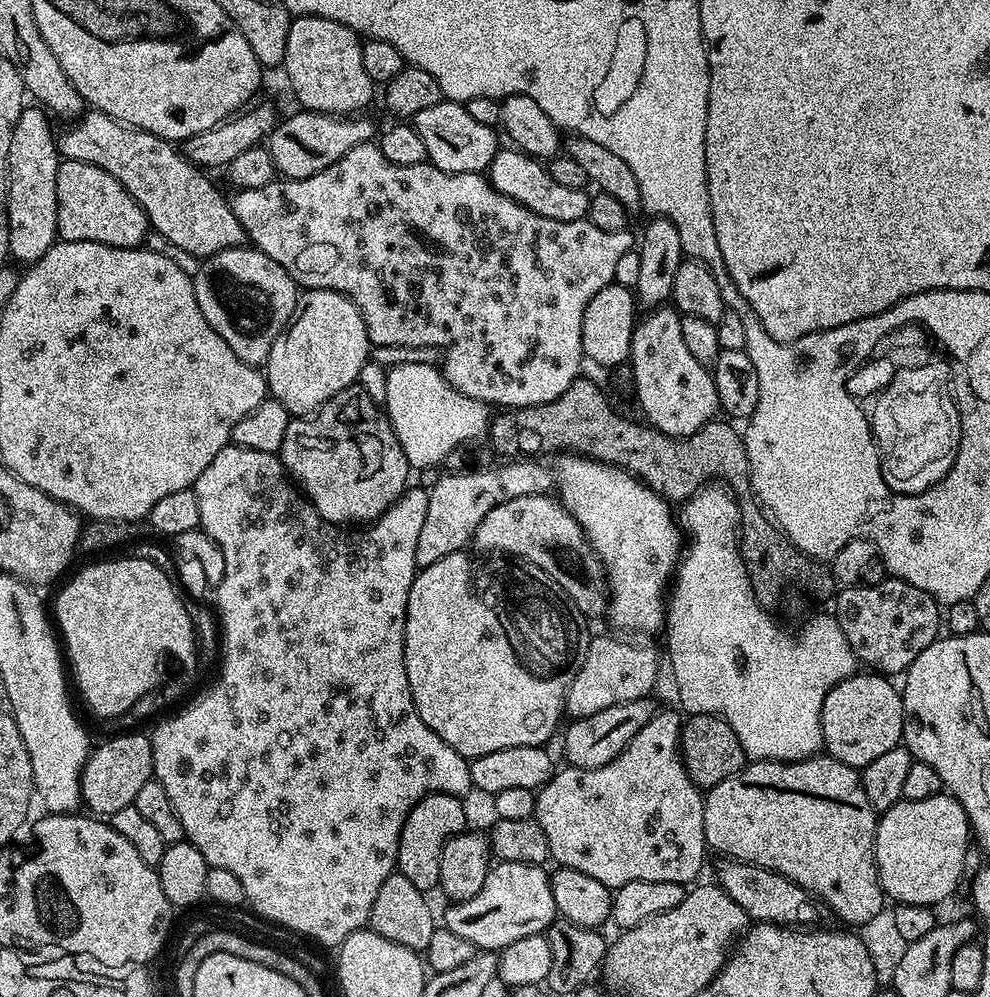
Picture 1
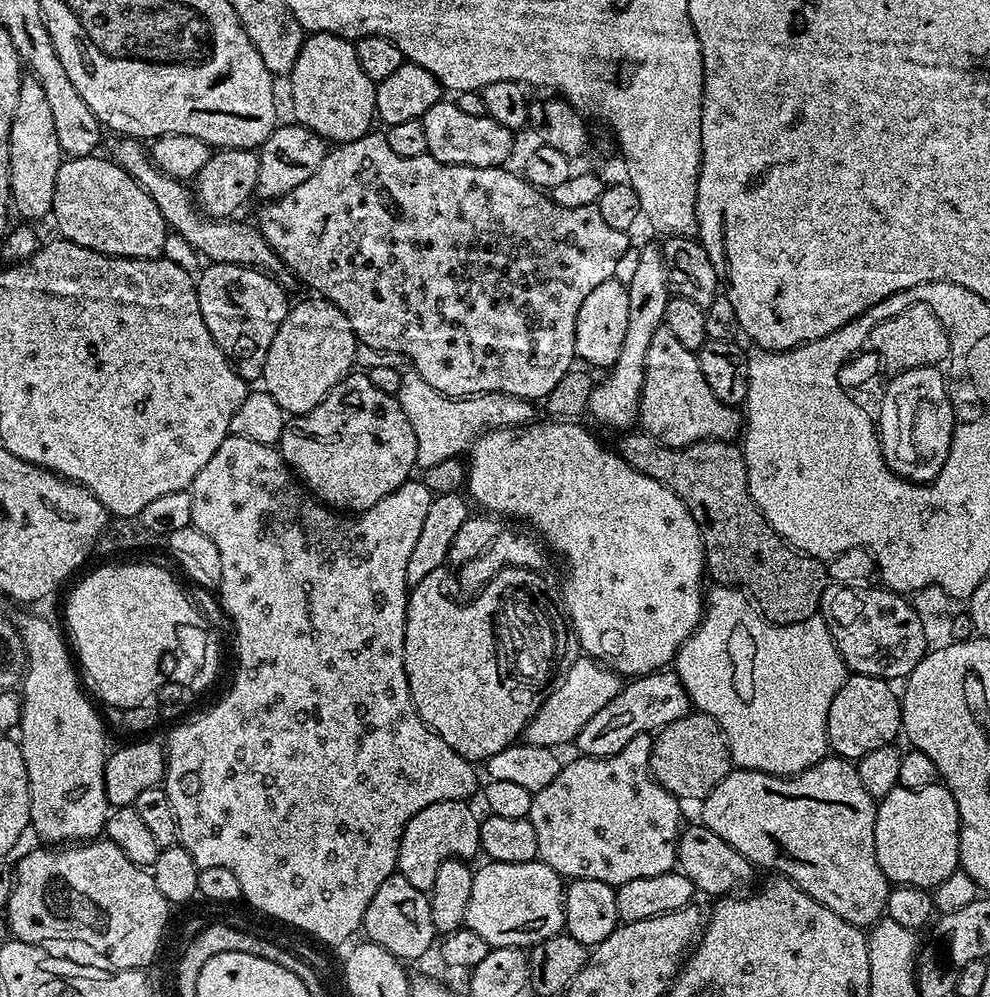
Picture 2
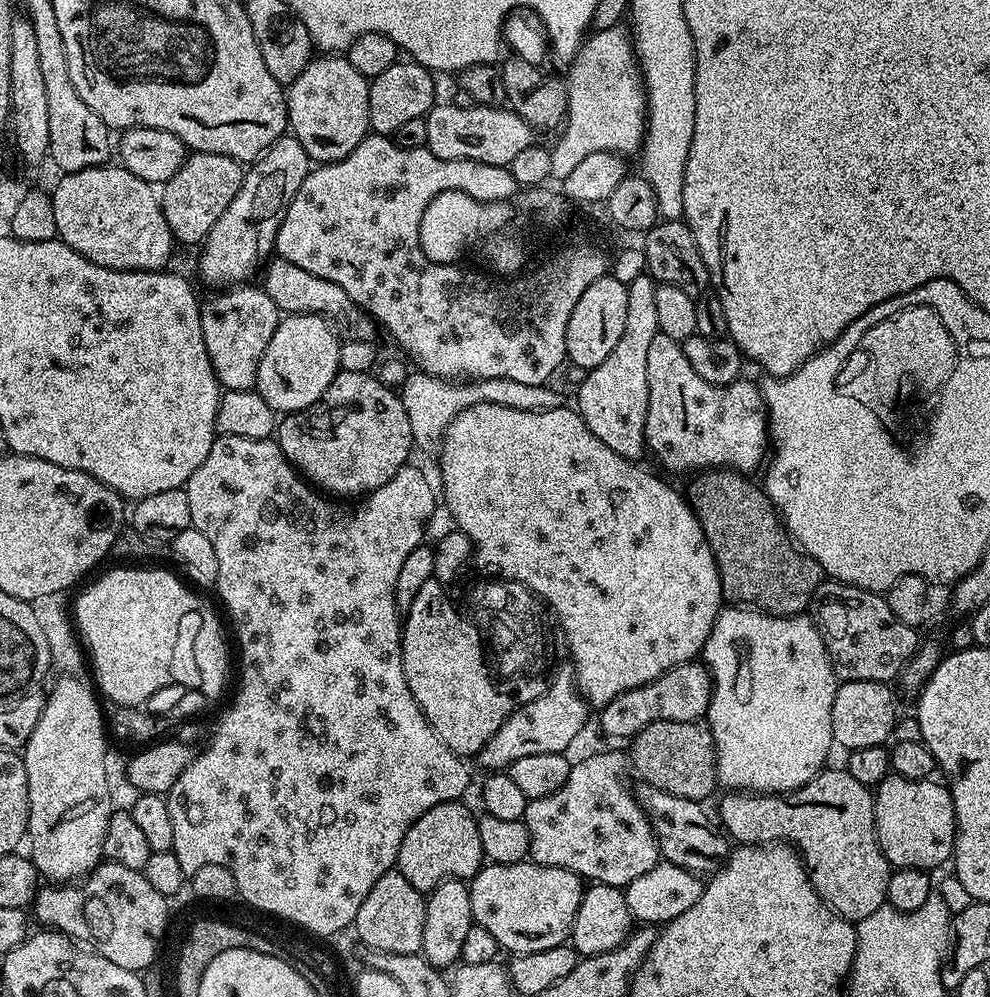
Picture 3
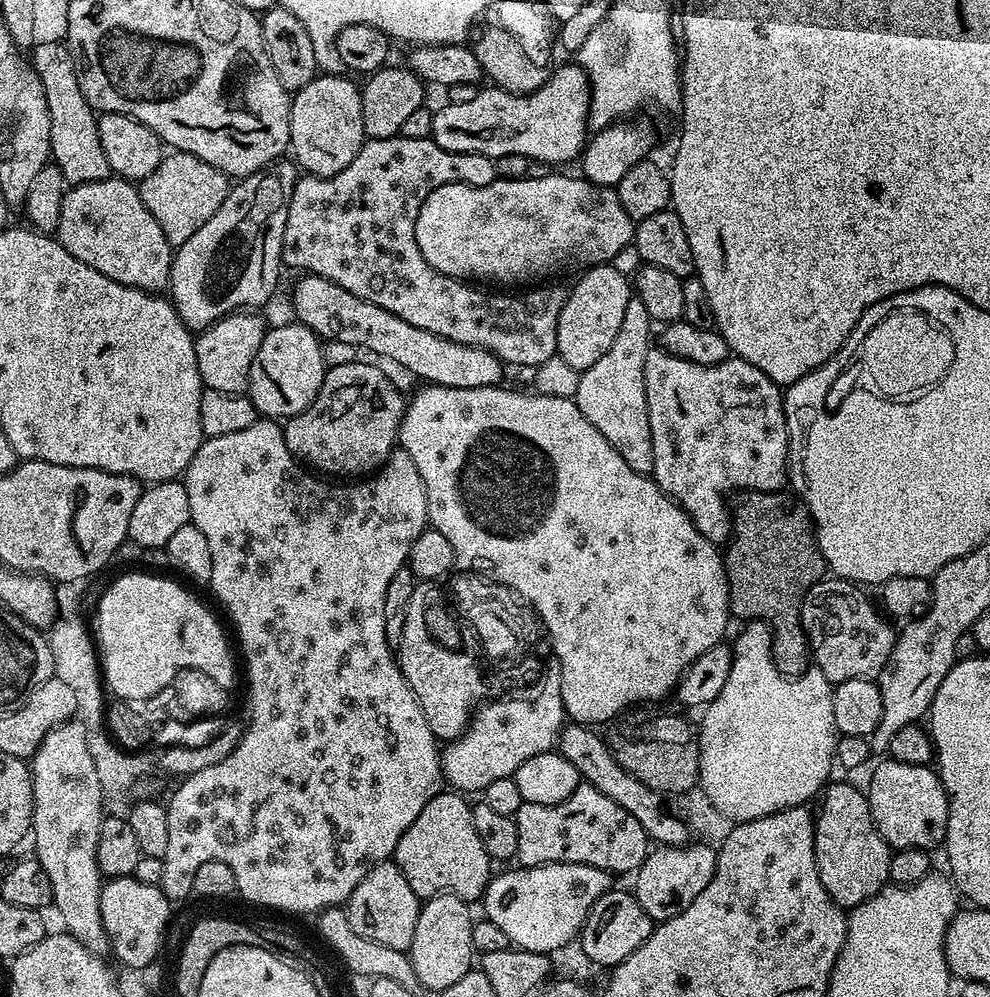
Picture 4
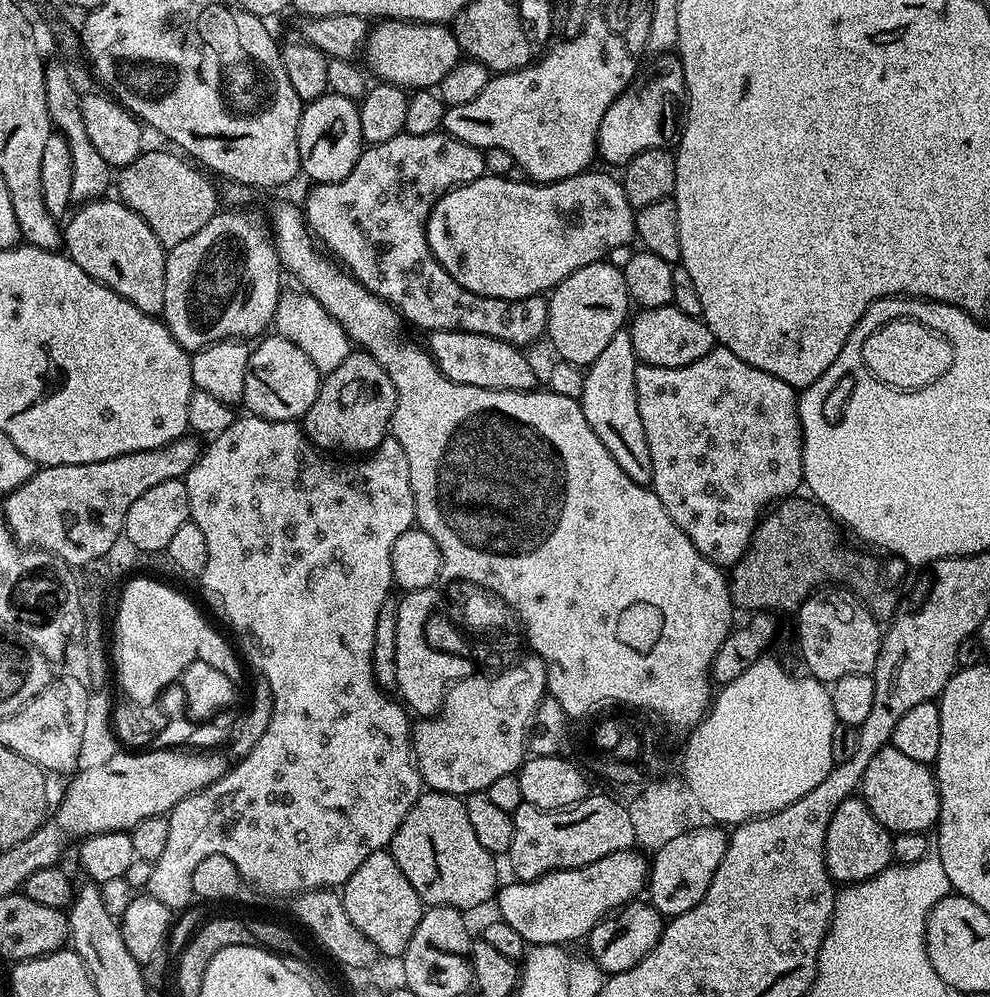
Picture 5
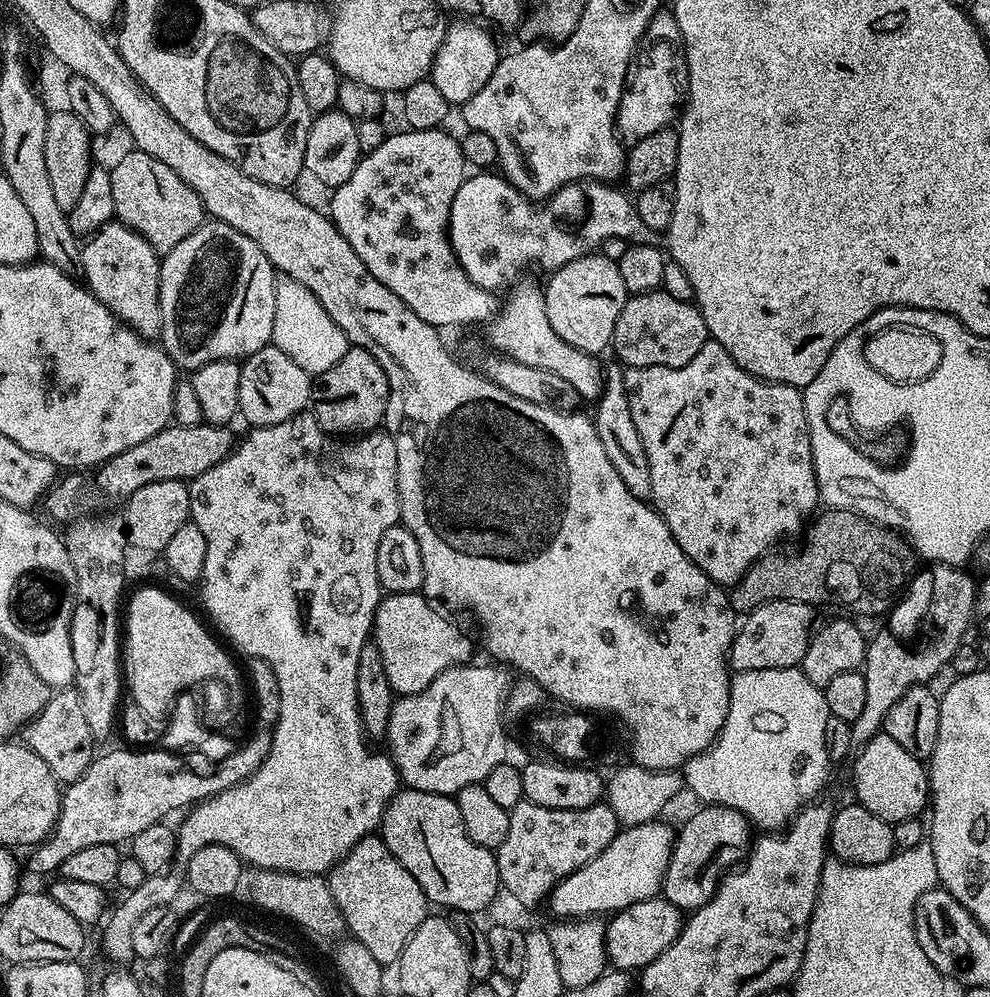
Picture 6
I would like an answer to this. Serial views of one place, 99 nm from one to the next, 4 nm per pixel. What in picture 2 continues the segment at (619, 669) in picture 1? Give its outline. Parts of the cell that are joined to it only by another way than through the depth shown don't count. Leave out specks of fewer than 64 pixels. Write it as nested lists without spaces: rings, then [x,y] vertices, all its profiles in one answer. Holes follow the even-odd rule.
[[[587,655],[573,659],[565,668],[563,677],[555,690],[545,696],[540,707],[531,713],[529,722],[524,727],[522,736],[527,743],[543,748],[559,749],[559,744],[571,745],[577,734],[610,702],[618,695],[622,687],[622,677],[619,672],[612,671],[601,661]]]

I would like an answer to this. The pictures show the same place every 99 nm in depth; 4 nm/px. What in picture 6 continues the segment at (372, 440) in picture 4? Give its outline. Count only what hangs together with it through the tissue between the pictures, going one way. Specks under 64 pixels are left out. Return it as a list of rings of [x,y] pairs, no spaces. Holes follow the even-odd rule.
[[[352,346],[344,357],[339,358],[334,366],[315,377],[310,388],[310,411],[320,424],[320,429],[340,438],[352,438],[357,434],[367,434],[379,429],[384,422],[386,402],[388,401],[388,376],[382,366],[369,352]]]

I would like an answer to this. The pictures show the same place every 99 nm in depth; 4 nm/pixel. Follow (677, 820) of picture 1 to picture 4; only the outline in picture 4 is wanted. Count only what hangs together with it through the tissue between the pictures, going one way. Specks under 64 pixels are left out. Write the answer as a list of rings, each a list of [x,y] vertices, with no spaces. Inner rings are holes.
[[[583,782],[570,798],[557,804],[523,804],[514,819],[518,826],[516,860],[526,868],[535,869],[543,864],[585,864],[610,874],[632,874],[642,866],[650,851],[648,835],[638,826],[638,818]]]

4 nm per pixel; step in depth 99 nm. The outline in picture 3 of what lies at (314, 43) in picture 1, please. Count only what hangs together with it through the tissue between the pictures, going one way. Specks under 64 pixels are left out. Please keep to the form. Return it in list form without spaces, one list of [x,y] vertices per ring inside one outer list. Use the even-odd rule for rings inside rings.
[[[320,54],[298,74],[293,84],[287,85],[288,126],[302,150],[306,150],[309,161],[317,165],[338,162],[369,135],[369,83],[369,77],[354,70],[347,55]]]

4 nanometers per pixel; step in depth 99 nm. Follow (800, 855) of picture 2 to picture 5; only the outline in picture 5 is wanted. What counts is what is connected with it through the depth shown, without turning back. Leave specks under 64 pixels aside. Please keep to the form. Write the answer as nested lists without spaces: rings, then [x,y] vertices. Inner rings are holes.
[[[853,798],[842,802],[838,810],[834,810],[834,818],[830,818],[830,826],[826,830],[824,857],[828,867],[828,875],[837,885],[861,884],[863,880],[873,880],[876,875],[893,863],[892,836],[887,828],[883,828],[870,814],[863,799]]]

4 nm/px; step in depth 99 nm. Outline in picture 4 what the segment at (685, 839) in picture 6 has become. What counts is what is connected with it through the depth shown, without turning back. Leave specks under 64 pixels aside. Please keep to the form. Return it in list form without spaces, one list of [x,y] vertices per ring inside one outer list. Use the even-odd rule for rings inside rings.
[[[689,842],[682,848],[653,847],[649,851],[648,857],[642,862],[642,866],[637,868],[634,873],[634,879],[636,879],[635,898],[652,921],[669,920],[674,918],[674,914],[682,914],[682,910],[686,910],[686,906],[690,906],[690,902],[694,902],[694,898],[698,898],[698,894],[702,894],[702,890],[706,890],[710,878],[714,878],[715,869],[716,848],[709,847],[703,842]]]

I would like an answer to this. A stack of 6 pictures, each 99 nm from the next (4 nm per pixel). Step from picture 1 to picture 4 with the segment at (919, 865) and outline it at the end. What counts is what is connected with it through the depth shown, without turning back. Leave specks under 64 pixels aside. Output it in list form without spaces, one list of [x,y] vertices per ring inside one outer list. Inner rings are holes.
[[[884,758],[868,780],[866,795],[870,814],[878,834],[887,842],[889,849],[923,848],[943,845],[948,825],[948,796],[939,775],[929,765],[910,766]]]

